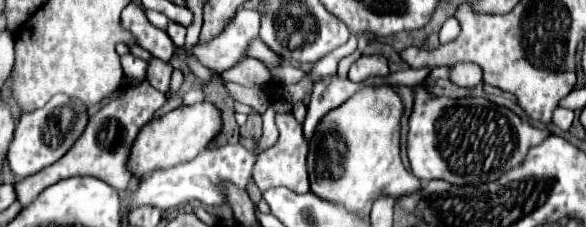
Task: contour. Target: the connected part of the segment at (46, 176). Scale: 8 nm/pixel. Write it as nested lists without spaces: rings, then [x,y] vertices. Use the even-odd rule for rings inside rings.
[[[142,83],[140,87],[124,87],[124,93],[120,97],[116,97],[114,101],[110,101],[106,107],[102,107],[94,117],[90,117],[84,133],[80,135],[80,139],[72,145],[72,149],[68,151],[68,155],[64,155],[64,159],[60,159],[60,163],[54,163],[52,167],[44,167],[44,171],[38,171],[38,175],[30,175],[28,179],[16,181],[16,197],[22,203],[22,207],[30,205],[46,187],[54,185],[56,181],[68,179],[68,177],[82,177],[82,175],[90,175],[96,179],[106,181],[110,187],[122,191],[128,187],[130,181],[130,171],[126,167],[128,161],[128,153],[130,147],[140,131],[140,127],[144,123],[148,123],[154,113],[166,103],[166,95],[156,91],[154,87],[150,87],[150,83]]]

